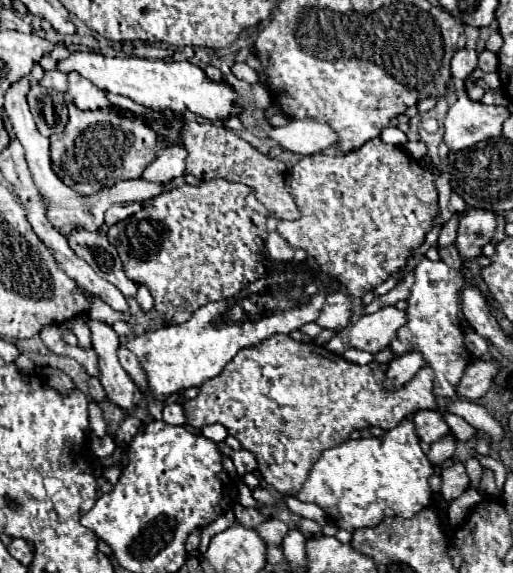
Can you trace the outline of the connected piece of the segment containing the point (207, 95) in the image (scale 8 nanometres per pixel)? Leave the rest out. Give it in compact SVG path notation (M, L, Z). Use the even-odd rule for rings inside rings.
M73 51L67 59L57 61L55 69L61 71L61 73L75 71L81 77L89 79L99 89L107 89L109 93L117 93L117 95L125 95L125 97L133 99L135 103L141 103L141 105L157 109L157 111L163 111L167 107L167 109L173 109L173 111L181 113L183 105L185 105L191 113L197 113L201 117L207 117L207 119L215 121L215 119L223 119L227 115L237 115L243 109L243 103L239 103L239 95L233 91L233 87L227 87L225 83L209 81L207 75L203 73L203 69L195 67L189 61L165 61L165 59L141 59L141 57L107 57L107 55L101 55L101 53L95 53L95 51Z

